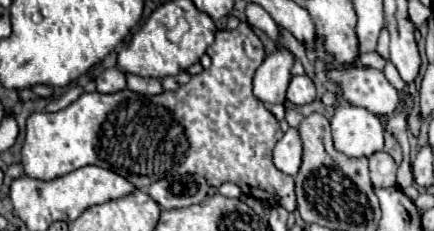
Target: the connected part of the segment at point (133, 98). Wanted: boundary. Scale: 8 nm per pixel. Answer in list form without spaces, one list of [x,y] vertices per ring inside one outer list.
[[[240,23],[234,31],[216,31],[214,43],[206,51],[212,59],[210,69],[192,75],[190,83],[176,91],[164,91],[156,97],[142,97],[130,89],[118,93],[82,93],[74,103],[56,113],[32,113],[26,121],[26,139],[20,151],[24,173],[32,179],[50,181],[72,173],[84,165],[98,165],[128,179],[136,189],[146,191],[154,181],[168,175],[196,173],[206,177],[206,183],[220,187],[222,183],[236,183],[242,193],[262,199],[268,205],[282,205],[288,213],[296,209],[294,177],[282,173],[272,163],[272,149],[282,135],[276,117],[252,95],[252,77],[262,65],[266,53],[262,41],[254,35],[248,23]]]

